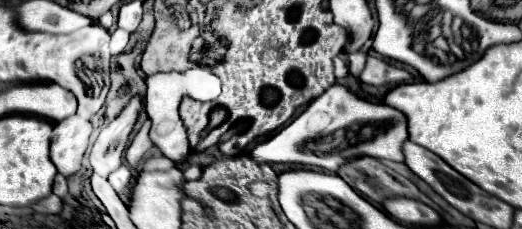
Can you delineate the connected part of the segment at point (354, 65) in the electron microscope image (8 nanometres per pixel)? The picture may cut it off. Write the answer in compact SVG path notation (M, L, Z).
M372 38L363 45L363 50L359 50L359 52L355 52L355 54L349 54L349 70L351 70L351 74L353 74L355 78L359 78L361 70L365 67L365 58L367 58L371 46Z

